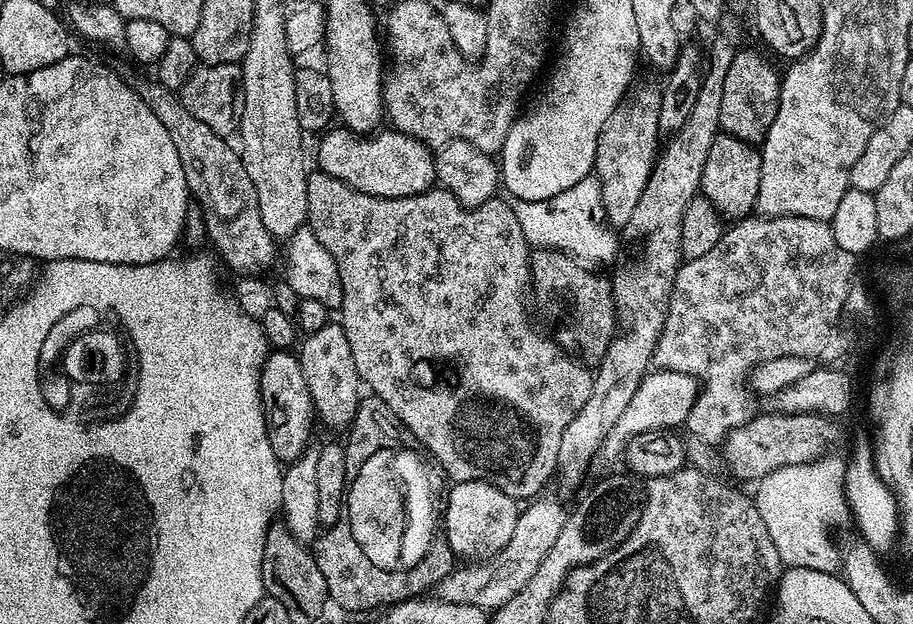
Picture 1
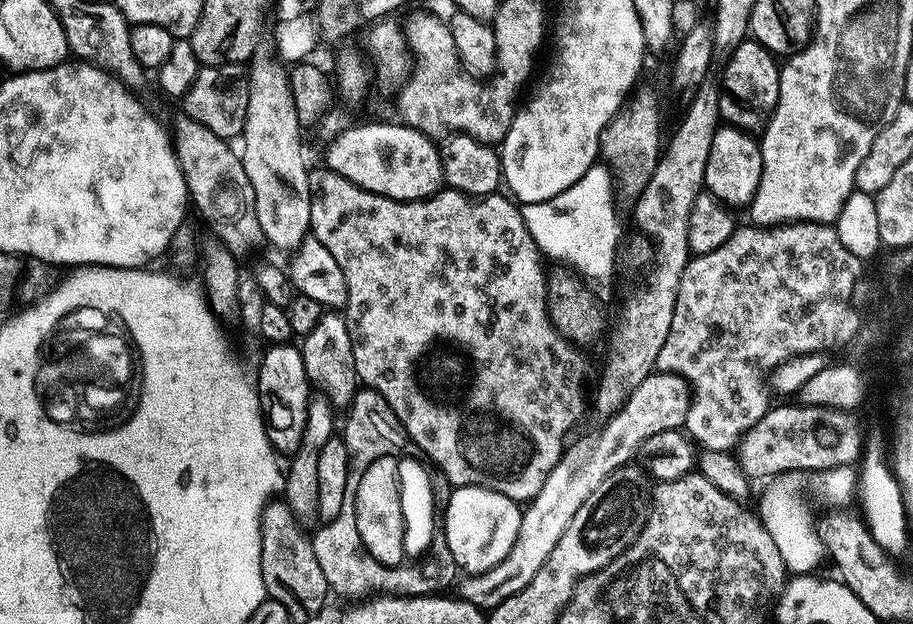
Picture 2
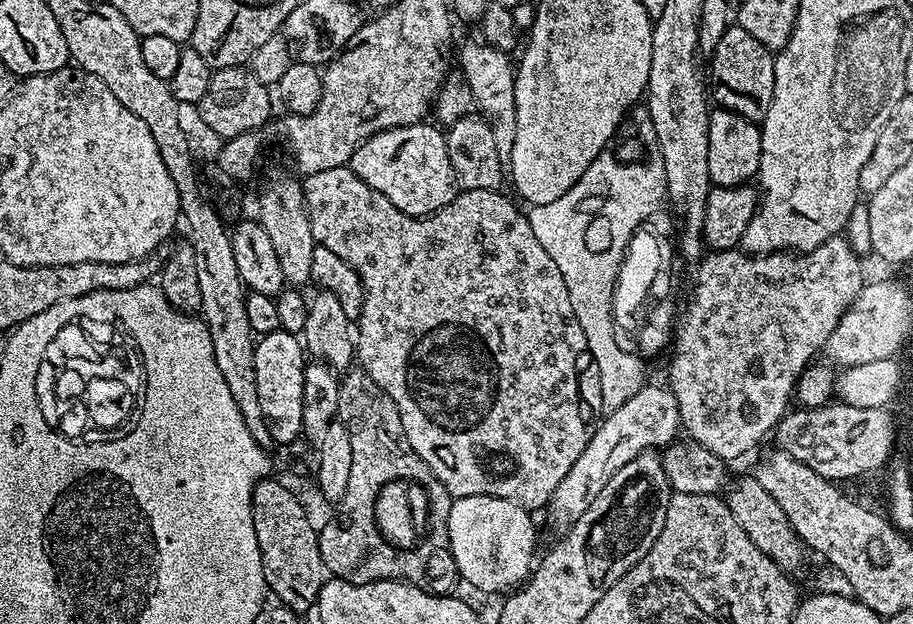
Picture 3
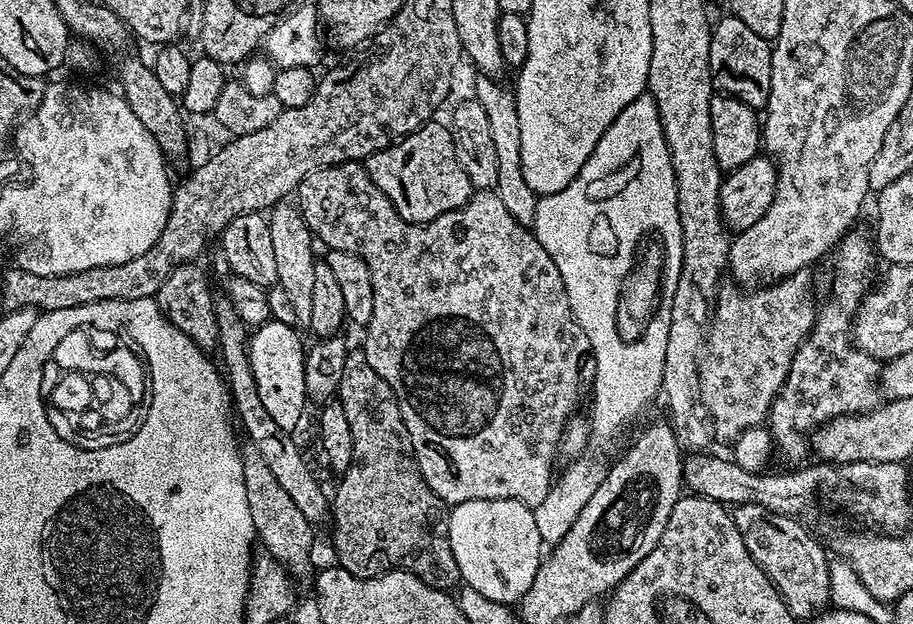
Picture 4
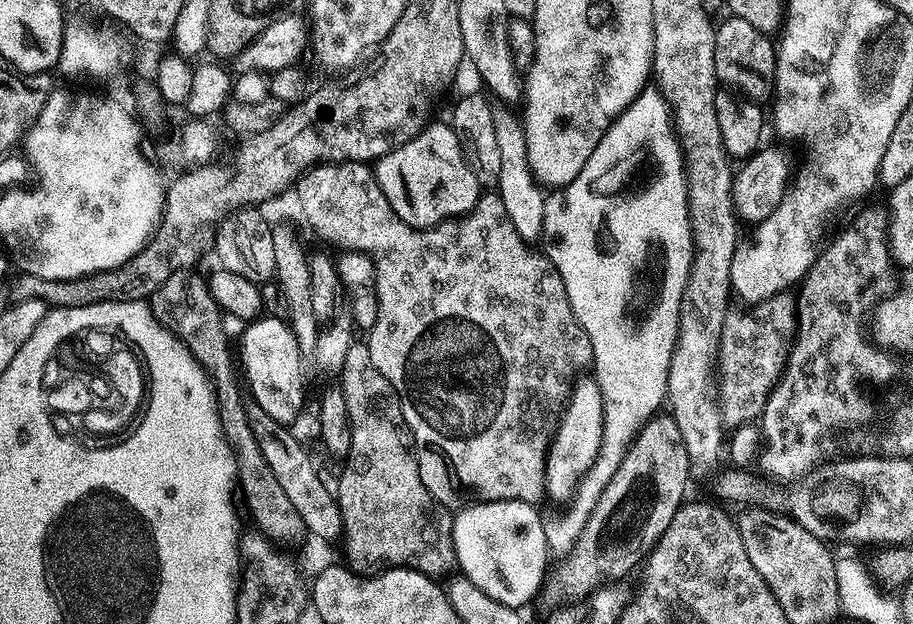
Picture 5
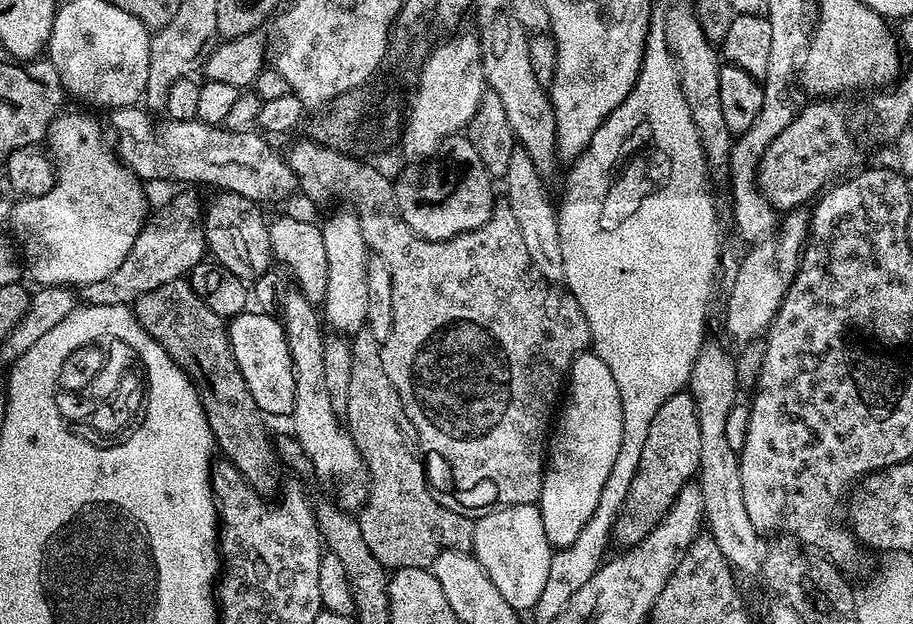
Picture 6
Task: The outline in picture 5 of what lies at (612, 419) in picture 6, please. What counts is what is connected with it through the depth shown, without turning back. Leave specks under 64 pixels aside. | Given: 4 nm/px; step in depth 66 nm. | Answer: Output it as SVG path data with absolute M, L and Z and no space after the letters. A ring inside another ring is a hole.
M584 374L573 384L572 395L564 406L552 443L548 446L548 465L544 471L547 495L553 496L556 500L571 501L577 495L582 481L588 476L587 472L591 473L595 469L602 445L604 445L604 392L600 389L600 383L596 381L595 375Z

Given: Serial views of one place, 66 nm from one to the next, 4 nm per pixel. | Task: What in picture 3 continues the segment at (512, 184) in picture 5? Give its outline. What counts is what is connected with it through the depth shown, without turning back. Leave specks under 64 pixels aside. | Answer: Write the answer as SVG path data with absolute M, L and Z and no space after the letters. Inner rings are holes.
M472 40L460 48L460 68L462 79L472 91L475 107L494 130L494 142L498 145L500 159L508 161L510 150L514 150L514 130L516 129L516 107L514 106L514 82L516 73L509 53L500 52L494 45Z

